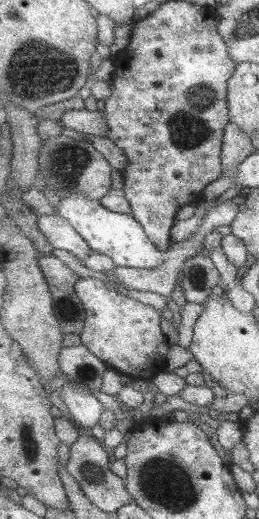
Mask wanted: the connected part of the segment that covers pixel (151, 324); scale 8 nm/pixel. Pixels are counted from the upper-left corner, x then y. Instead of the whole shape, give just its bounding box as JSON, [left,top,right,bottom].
[77,277,170,380]

